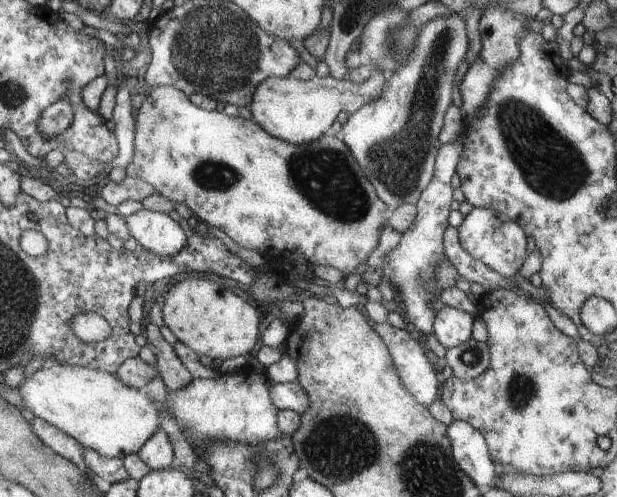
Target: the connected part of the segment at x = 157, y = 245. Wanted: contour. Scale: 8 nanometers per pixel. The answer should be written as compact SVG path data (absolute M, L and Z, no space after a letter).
M146 208L124 218L130 235L146 251L162 257L172 257L184 250L186 233L184 229L165 213L152 213Z

